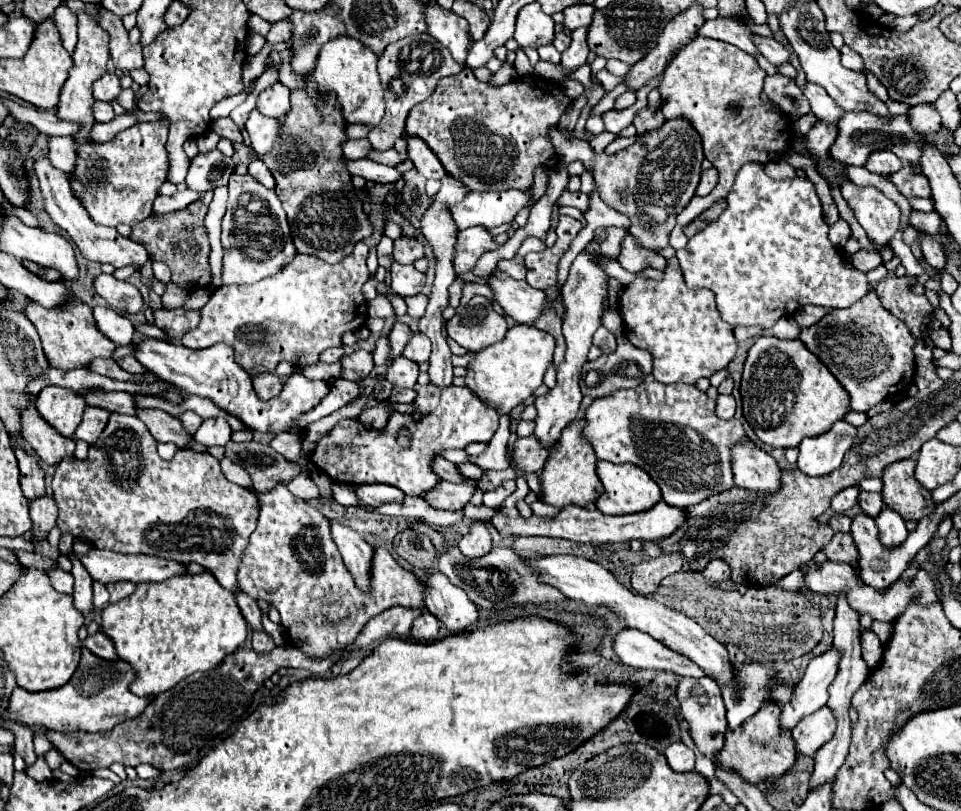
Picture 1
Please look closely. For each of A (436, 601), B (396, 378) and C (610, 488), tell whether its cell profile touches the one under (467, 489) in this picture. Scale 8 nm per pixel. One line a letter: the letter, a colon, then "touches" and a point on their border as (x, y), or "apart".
A: apart
B: apart
C: apart

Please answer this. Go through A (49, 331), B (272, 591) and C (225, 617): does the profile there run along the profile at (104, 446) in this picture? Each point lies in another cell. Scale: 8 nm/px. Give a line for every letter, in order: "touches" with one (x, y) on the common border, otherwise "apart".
A: apart
B: touches (248, 540)
C: touches (219, 583)

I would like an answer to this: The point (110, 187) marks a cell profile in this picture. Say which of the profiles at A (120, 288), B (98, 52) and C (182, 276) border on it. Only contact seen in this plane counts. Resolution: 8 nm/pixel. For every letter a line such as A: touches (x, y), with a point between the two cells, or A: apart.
A: apart
B: touches (84, 145)
C: touches (142, 220)

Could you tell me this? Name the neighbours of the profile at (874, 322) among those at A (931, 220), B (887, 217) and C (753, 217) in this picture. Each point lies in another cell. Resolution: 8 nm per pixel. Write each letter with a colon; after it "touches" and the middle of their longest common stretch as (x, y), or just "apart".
A: apart
B: apart
C: touches (853, 303)

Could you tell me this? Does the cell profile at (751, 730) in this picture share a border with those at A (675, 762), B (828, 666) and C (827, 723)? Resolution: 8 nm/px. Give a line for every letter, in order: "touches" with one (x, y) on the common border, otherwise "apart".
A: apart
B: touches (779, 720)
C: touches (794, 742)

